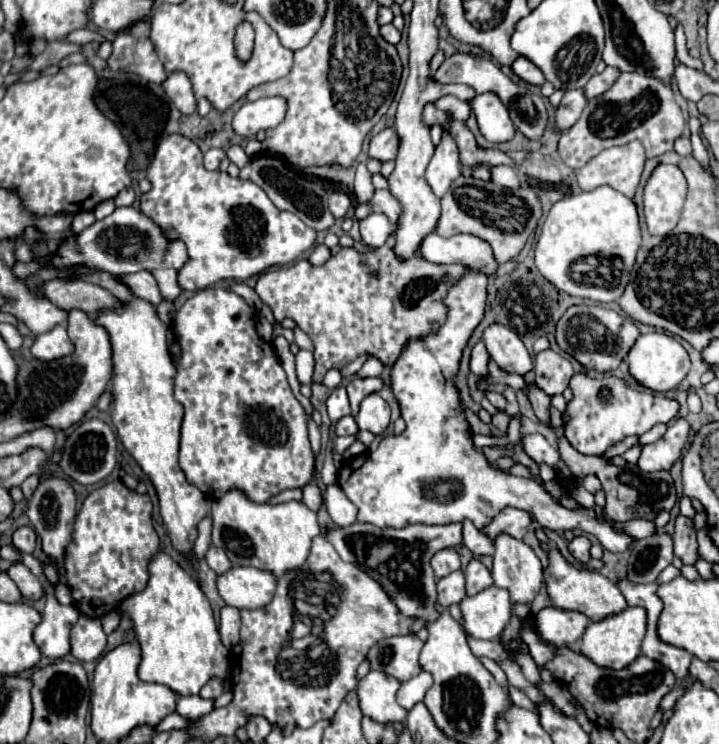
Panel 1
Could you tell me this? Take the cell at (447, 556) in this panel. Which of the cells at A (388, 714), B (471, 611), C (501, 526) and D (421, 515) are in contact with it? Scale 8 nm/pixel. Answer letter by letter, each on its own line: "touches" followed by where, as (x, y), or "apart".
A: apart
B: apart
C: apart
D: apart

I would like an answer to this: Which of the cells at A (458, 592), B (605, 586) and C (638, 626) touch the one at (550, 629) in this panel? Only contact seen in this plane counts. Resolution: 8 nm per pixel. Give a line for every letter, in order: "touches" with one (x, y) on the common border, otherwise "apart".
A: apart
B: touches (572, 611)
C: touches (582, 633)

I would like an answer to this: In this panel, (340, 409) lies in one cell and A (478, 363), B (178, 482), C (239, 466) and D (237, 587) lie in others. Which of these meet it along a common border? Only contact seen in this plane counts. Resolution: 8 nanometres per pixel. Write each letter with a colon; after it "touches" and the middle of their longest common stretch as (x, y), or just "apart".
A: apart
B: apart
C: apart
D: apart

